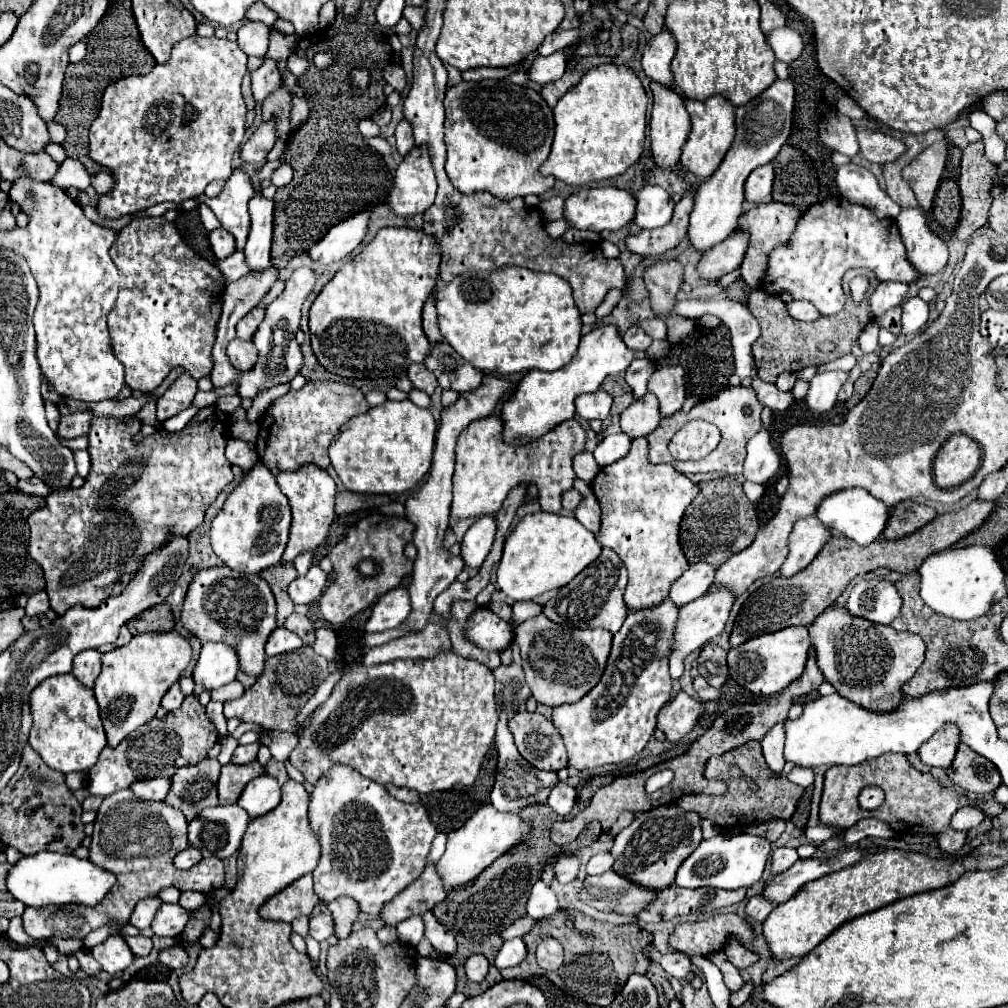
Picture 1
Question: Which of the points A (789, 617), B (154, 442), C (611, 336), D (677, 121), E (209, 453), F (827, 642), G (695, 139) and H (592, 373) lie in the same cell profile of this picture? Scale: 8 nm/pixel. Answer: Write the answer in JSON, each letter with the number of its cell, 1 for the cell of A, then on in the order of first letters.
{"A":1,"B":2,"C":3,"D":4,"E":2,"F":5,"G":6,"H":3}

